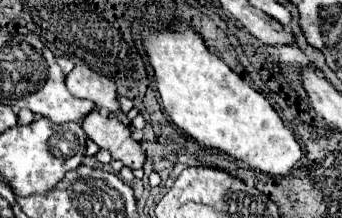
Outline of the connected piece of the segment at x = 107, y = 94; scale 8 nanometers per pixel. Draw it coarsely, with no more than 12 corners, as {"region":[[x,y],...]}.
{"region":[[77,62],[67,88],[109,112],[119,110],[115,82]]}

